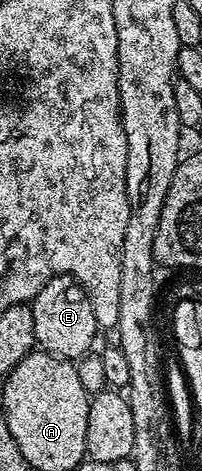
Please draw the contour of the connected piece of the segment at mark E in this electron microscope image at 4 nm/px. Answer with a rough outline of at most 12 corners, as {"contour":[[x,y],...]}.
{"contour":[[54,277],[32,302],[34,339],[81,359],[100,333],[75,277]]}

